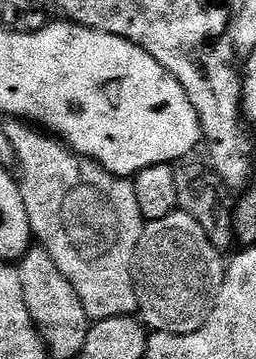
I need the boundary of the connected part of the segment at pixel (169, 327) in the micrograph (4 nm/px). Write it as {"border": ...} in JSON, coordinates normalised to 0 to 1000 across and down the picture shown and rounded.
{"border":[[[684,591],[582,621],[547,696],[547,875],[566,905],[641,930],[746,930],[789,916],[859,850],[883,747],[871,699],[844,694],[750,599]]]}

